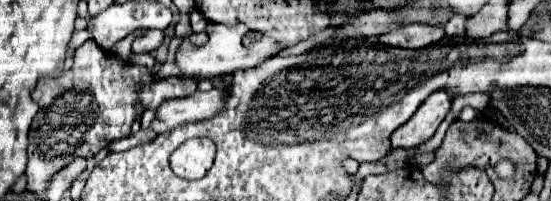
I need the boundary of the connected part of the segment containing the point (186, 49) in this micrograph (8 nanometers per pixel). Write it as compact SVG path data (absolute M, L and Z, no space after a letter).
M180 21L176 25L176 35L178 37L184 37L184 43L180 45L178 53L176 53L176 65L180 69L184 69L184 75L182 77L194 77L196 81L200 79L212 79L212 77L222 77L222 75L228 75L228 73L234 73L236 69L248 69L248 67L258 67L260 63L264 63L266 59L278 55L284 47L270 39L270 37L262 37L260 41L252 43L250 47L244 47L242 45L242 25L236 25L236 27L226 27L226 25L218 25L218 23L208 23L206 27L206 33L210 35L210 41L204 45L204 47L194 47L186 35L188 31L188 23Z

